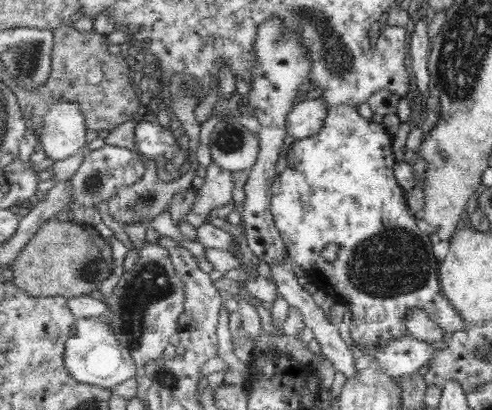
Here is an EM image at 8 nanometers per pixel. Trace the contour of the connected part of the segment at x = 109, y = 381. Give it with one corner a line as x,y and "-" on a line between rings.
101,315
80,317
75,320
65,343
65,366
77,380
114,389
140,372
137,362
127,348
117,339
113,326

